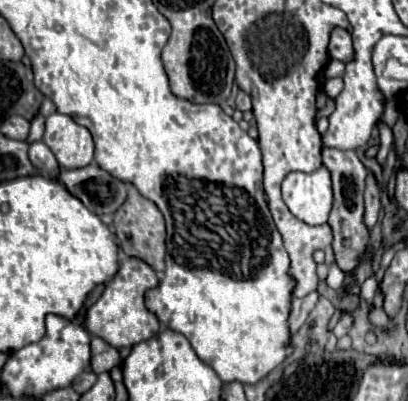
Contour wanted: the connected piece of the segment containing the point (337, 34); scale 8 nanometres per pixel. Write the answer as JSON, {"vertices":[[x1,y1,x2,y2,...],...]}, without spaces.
{"vertices":[[333,29,331,33,331,43,329,43,329,55,331,59,339,59,343,63,353,61,355,49,353,49,353,39,351,33,345,29]]}

